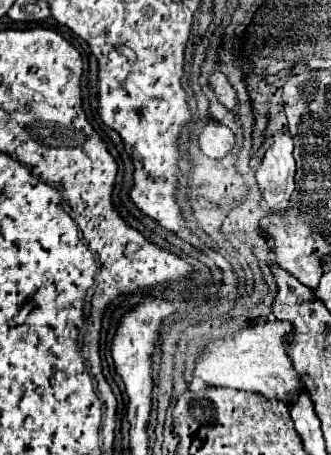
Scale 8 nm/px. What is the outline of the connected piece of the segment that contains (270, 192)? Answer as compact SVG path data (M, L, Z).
M277 133L271 149L265 151L265 159L257 169L257 183L271 213L283 215L289 207L289 197L295 189L295 159L293 141L289 135Z

